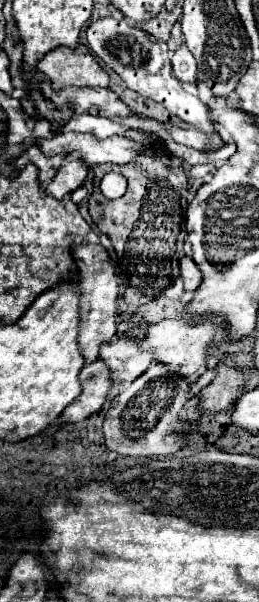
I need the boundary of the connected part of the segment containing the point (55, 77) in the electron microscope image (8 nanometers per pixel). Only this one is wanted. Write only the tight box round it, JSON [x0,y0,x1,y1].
[37,46,109,88]

